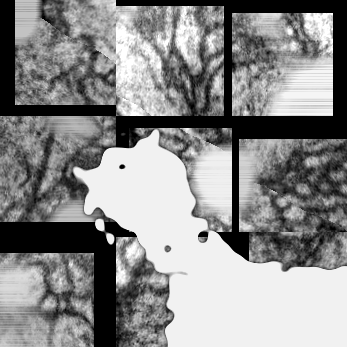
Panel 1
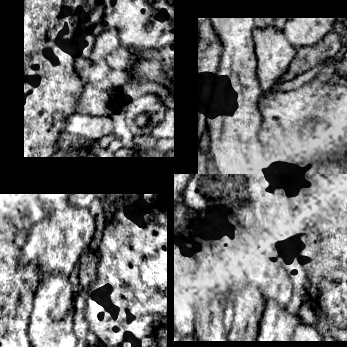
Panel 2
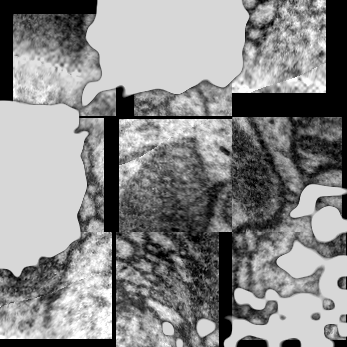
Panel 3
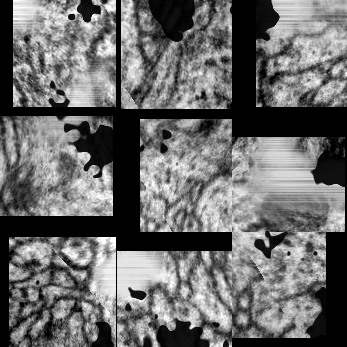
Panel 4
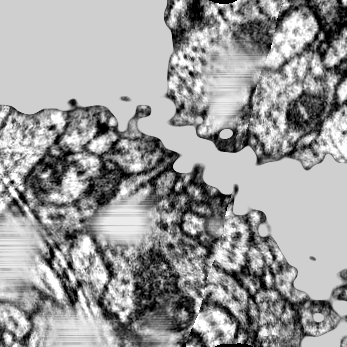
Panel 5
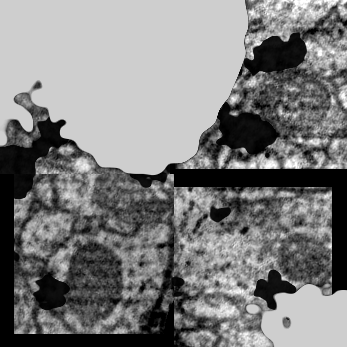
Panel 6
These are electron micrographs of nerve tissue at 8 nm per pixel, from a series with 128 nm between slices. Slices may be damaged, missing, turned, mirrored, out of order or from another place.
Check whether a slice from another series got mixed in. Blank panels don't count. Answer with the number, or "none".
3

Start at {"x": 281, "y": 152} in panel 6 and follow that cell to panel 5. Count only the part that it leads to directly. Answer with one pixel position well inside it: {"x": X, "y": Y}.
{"x": 87, "y": 261}

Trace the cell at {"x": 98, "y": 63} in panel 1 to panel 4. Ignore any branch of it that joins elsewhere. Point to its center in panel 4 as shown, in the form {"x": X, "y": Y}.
{"x": 109, "y": 48}

